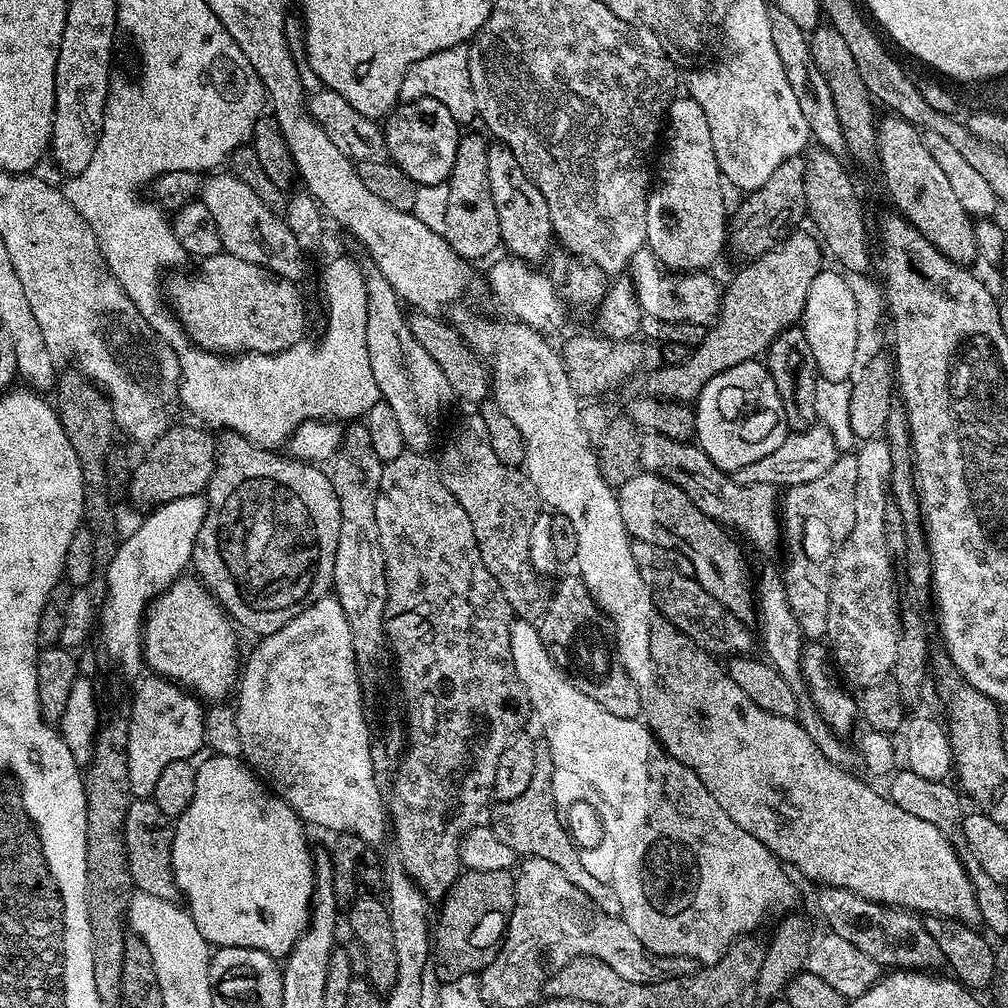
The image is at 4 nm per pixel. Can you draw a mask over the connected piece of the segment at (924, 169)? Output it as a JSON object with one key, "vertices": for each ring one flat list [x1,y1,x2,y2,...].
{"vertices":[[881,115,876,126,876,155,878,169,884,174,884,184,888,187,888,196,896,203,895,211,913,224,926,242,946,254,946,258,955,264,971,265,971,260,975,261,978,256,973,217,962,206,962,202,958,202,958,194,954,194,954,186,950,186,950,178,946,178,942,166,934,162,934,154,930,154,925,133,898,115]]}

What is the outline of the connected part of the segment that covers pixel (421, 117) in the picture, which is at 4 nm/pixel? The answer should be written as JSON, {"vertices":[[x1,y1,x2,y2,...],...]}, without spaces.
{"vertices":[[418,98,397,103,388,113,383,129,387,159,399,166,417,186,447,185,454,169,462,128,442,102,434,98]]}

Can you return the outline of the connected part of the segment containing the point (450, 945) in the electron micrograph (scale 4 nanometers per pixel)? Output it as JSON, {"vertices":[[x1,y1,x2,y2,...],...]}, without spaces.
{"vertices":[[486,870,485,872,465,871,452,885,442,901,438,919,434,924,432,960,434,976,441,985,454,982,466,975,477,975,494,962,497,949,480,944,496,936,495,912,507,914,516,901,516,881,509,870]]}

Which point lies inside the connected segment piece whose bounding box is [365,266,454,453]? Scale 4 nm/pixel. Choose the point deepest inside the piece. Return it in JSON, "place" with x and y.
{"place":[409,380]}

